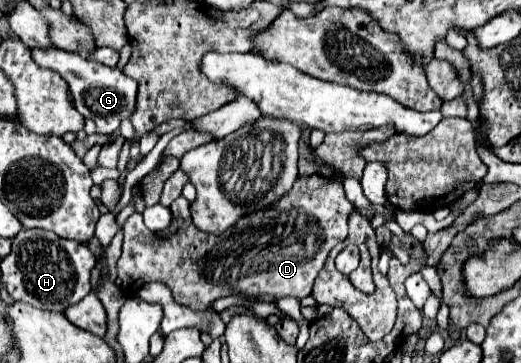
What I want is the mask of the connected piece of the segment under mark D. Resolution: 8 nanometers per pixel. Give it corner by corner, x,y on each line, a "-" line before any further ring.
311,175
307,179
297,179
293,189
281,197
275,205
243,217
237,221
235,227
227,229
223,235
209,235
197,229
189,215
189,201
185,197
177,197
171,203
171,225
161,233
151,233
143,225
143,217
133,213
123,223
123,253
117,261
117,273
125,273
121,289
125,295
135,295
143,287
143,283
159,281
167,285
173,293
175,303
185,305
195,311
209,309
211,301
233,295
233,293
249,293
249,295
269,295
269,297
297,297
303,299
311,295
313,281
321,271
323,263
327,261
329,251
347,237
347,217
353,205
347,201
343,183
329,181
319,175

